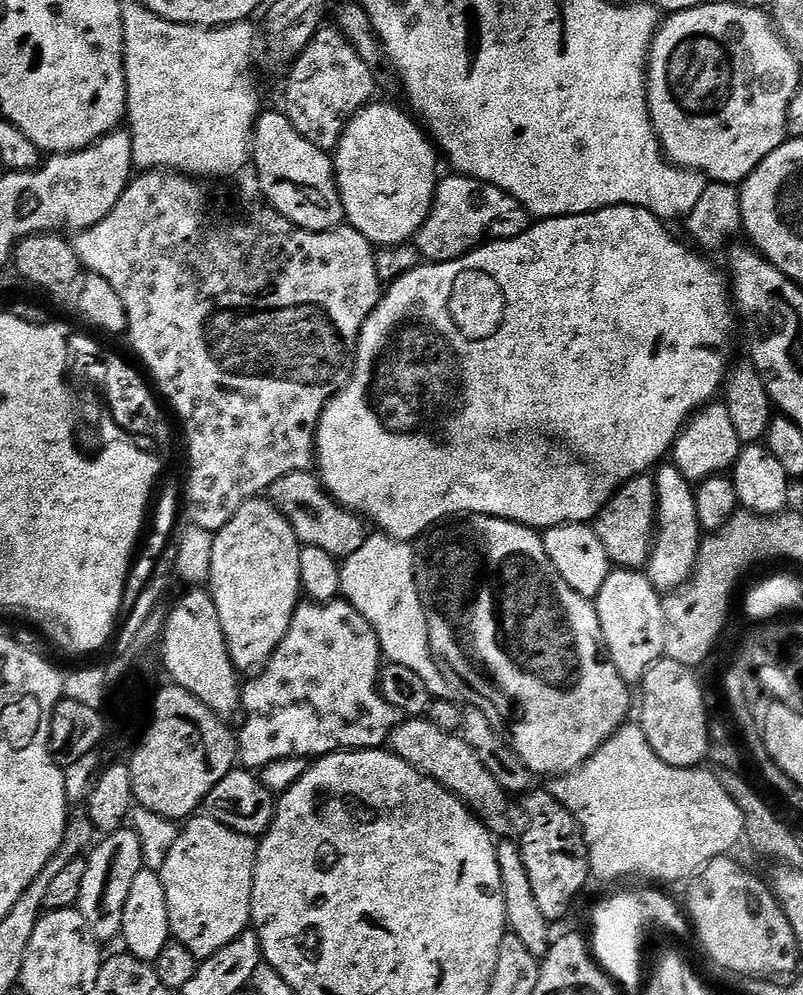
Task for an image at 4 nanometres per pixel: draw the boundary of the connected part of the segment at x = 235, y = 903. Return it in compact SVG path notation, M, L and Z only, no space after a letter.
M196 814L177 831L176 839L159 868L160 881L166 890L168 930L171 939L186 946L197 961L213 956L222 946L234 942L249 931L252 922L252 882L256 869L257 841L251 836L235 832L207 814Z

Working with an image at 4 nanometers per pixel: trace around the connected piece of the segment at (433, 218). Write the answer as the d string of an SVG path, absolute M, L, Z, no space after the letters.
M451 175L445 180L443 177L437 183L436 193L432 199L432 209L414 237L415 246L427 263L445 264L451 260L457 260L465 256L467 252L479 248L485 242L509 240L515 236L520 236L530 226L530 213L524 209L522 202L518 202L518 198L506 194L506 190L476 180L473 176Z

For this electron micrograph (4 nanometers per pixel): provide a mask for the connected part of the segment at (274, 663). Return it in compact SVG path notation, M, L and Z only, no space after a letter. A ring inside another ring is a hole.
M335 598L323 602L300 602L296 605L295 612L292 613L292 621L289 622L288 629L284 637L280 639L280 644L272 651L272 656L268 658L262 667L255 673L252 681L245 683L242 688L242 717L244 725L238 728L238 760L245 769L258 770L271 760L290 760L293 758L319 758L328 755L330 752L341 750L355 750L357 748L380 748L387 741L388 735L398 723L398 713L390 702L380 692L378 679L382 667L382 653L380 643L366 618L354 610L348 601L343 598Z

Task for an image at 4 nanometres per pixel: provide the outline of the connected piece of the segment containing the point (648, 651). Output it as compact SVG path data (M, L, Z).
M613 567L602 582L602 590L598 590L594 603L609 660L623 680L643 681L649 666L664 656L666 626L661 593L657 592L643 571Z

